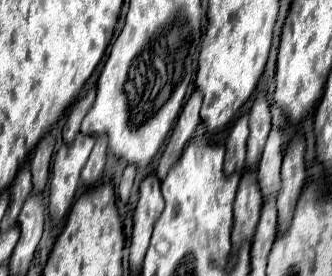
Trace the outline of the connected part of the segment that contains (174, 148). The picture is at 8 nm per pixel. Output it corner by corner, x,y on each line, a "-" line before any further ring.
195,89
193,95
189,97
189,101
185,103
185,107
177,119
177,125
175,125
175,129
167,141
167,147
159,159
159,165
157,165
157,177
159,179
165,179
169,169
181,157
185,143
189,141
191,133
195,131
195,127
199,123
199,107
201,107
201,93

